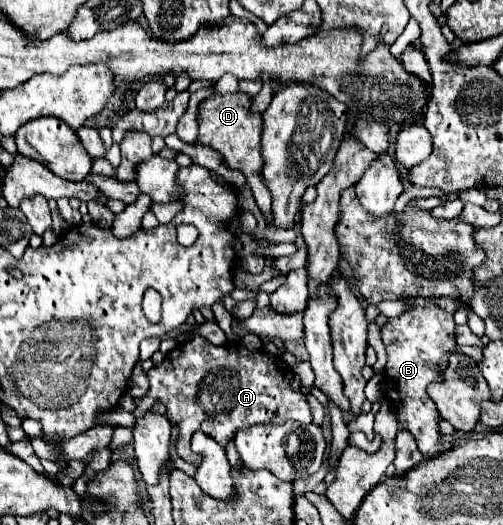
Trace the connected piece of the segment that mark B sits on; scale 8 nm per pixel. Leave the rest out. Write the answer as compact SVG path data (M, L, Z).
M410 298L414 304L412 310L404 312L400 318L390 318L382 328L382 340L388 352L388 362L384 368L386 384L384 396L396 408L398 430L408 430L418 450L432 458L438 454L440 444L440 414L434 400L428 396L428 384L442 382L442 372L448 368L448 358L456 352L456 334L454 318L436 306L434 298Z

